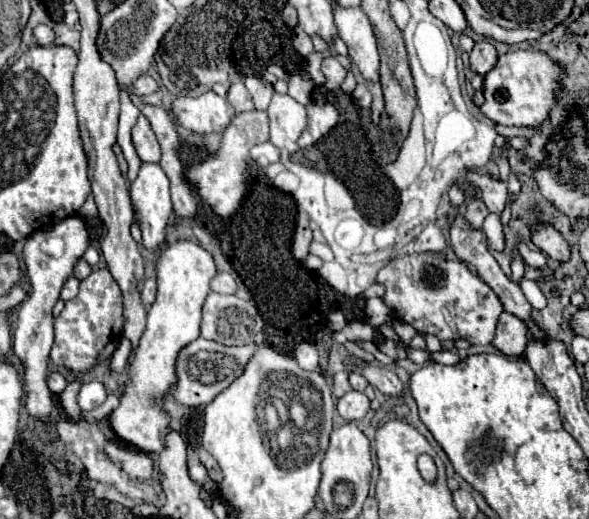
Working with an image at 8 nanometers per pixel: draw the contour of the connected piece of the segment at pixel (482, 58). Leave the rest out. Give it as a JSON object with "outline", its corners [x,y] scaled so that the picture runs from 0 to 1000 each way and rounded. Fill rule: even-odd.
{"outline":[[[815,79],[815,83],[805,87],[805,94],[798,102],[798,133],[822,148],[829,137],[839,133],[842,114],[846,114],[846,106],[842,106],[839,87],[825,83],[825,79]]]}

